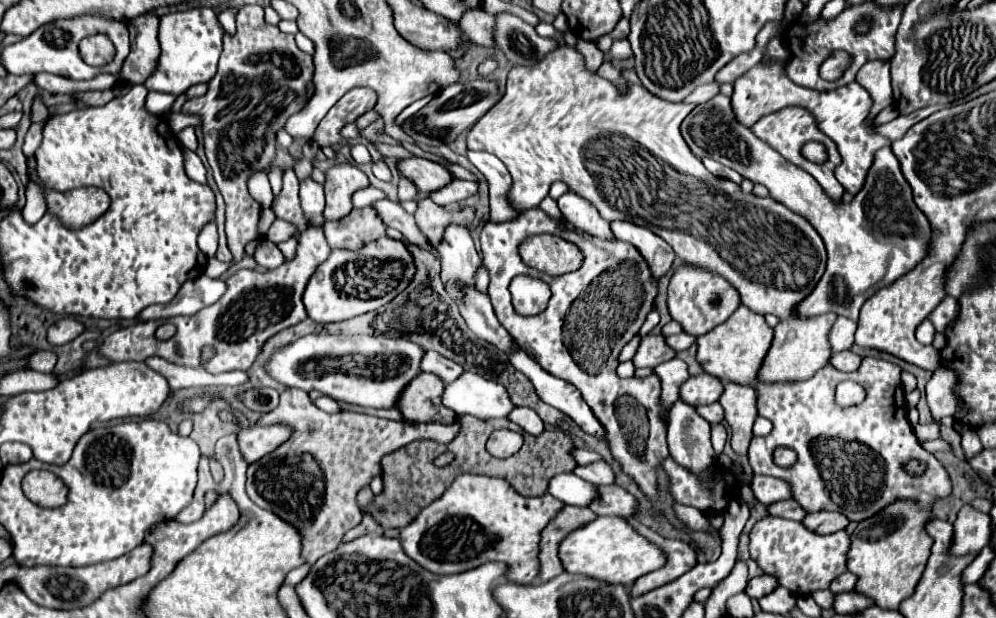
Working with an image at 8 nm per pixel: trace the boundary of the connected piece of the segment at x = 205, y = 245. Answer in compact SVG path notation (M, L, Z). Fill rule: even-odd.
M216 220L208 222L198 236L198 247L208 258L216 255L218 249L218 230L216 230Z

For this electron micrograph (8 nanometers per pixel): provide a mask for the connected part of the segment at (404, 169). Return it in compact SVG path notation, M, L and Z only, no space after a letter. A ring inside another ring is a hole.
M418 156L402 160L398 164L398 170L402 176L410 178L416 184L416 188L422 190L424 194L436 192L454 180L454 176L444 164L432 162L426 158L418 158Z

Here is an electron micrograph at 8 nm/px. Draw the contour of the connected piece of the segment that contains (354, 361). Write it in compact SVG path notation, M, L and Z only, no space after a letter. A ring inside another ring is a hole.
M310 334L276 352L268 372L288 388L318 390L338 402L364 408L396 408L404 388L422 372L422 358L424 348L406 338Z

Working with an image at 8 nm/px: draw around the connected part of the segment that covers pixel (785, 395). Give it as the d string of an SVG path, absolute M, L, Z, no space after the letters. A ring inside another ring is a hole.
M864 358L862 366L854 372L840 372L834 366L824 366L818 370L812 378L802 382L758 382L758 412L760 416L768 418L774 428L768 436L754 436L750 440L748 448L748 460L754 470L754 474L766 474L776 476L782 480L790 480L794 488L794 500L798 500L808 512L818 510L832 510L842 512L848 520L864 520L874 512L880 512L884 504L890 504L890 500L902 498L902 496L914 496L922 506L932 506L932 502L940 496L946 498L950 494L950 478L942 464L920 446L920 442L914 436L914 430L906 418L906 398L900 384L900 366L892 364L882 358ZM842 380L856 380L860 382L868 396L862 404L854 408L842 408L834 400L834 390L838 382ZM776 448L790 448L796 452L796 462L790 468L780 468L774 464L774 450ZM908 460L920 460L928 464L928 470L924 470L920 476L910 476L904 468Z

